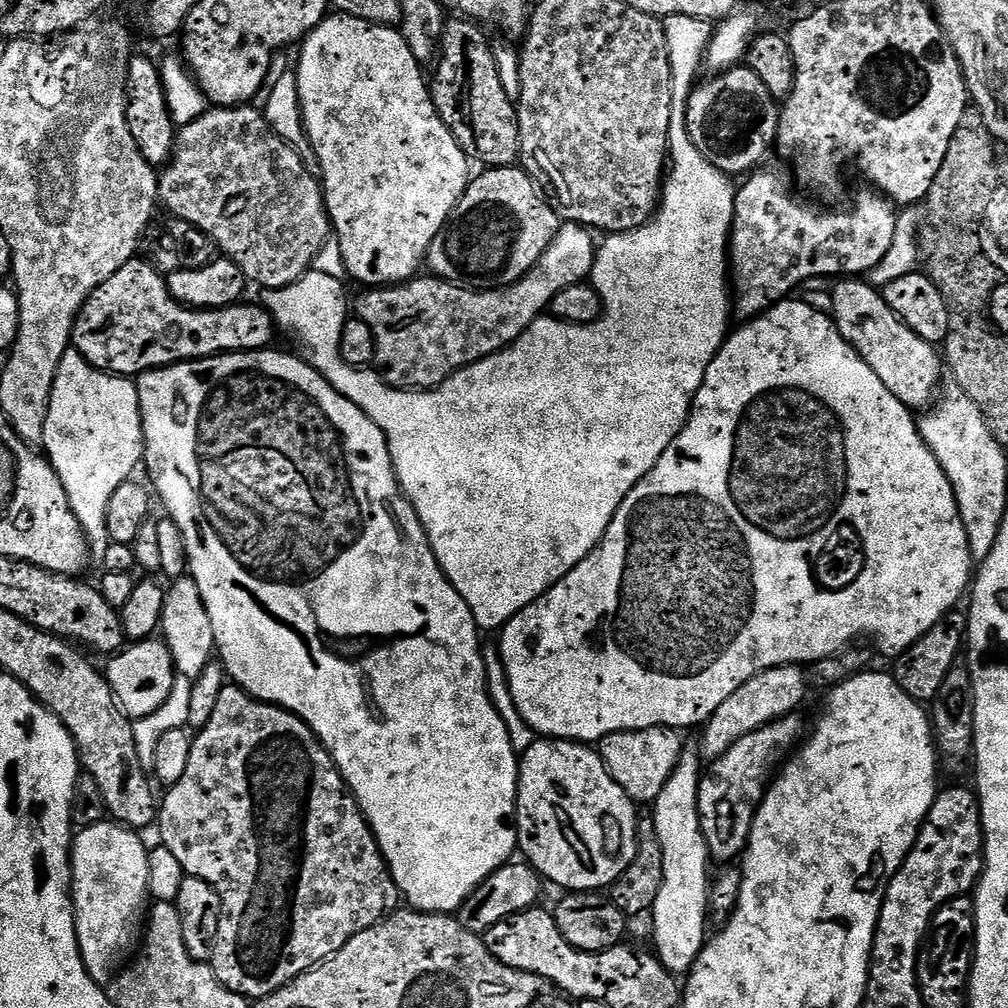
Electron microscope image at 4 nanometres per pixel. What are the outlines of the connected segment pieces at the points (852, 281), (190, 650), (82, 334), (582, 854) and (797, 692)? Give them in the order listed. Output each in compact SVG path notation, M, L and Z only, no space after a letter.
M844 278L833 290L830 315L837 330L866 361L870 370L882 378L882 386L886 386L886 390L890 390L898 402L913 410L927 409L937 395L936 383L940 380L940 368L942 372L942 360L937 349L918 338L914 330L907 328L896 317L894 310L886 306L883 295L871 283L864 281L863 284L862 281L860 278Z
M185 574L167 585L160 626L163 643L167 647L168 655L171 656L177 673L187 680L197 680L202 670L206 670L206 666L213 663L216 639L214 626L210 626L210 614L206 614L202 594L192 581L191 575Z
M134 258L118 274L106 278L80 307L72 327L71 347L93 368L125 378L184 360L267 349L274 333L272 314L259 303L244 303L225 308L187 308L174 299L167 279L147 259Z
M537 738L518 760L520 780L516 784L516 835L523 859L545 881L553 880L560 890L587 892L604 890L616 883L630 867L637 851L637 805L614 782L595 747L574 740Z
M783 664L750 678L750 682L746 682L737 692L730 694L730 698L726 698L726 702L722 702L722 706L718 706L716 713L703 725L704 737L701 738L700 744L698 743L703 759L715 762L740 738L746 738L746 734L757 732L784 716L793 715L807 692L810 692L810 684L806 679L805 669L795 664Z

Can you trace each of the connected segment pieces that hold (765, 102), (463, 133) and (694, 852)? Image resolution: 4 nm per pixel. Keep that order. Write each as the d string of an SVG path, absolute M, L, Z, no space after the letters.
M746 66L730 68L713 76L716 76L713 80L695 85L682 117L702 158L718 166L718 170L730 178L743 177L763 165L764 155L773 151L776 127L780 124L780 108L770 90L766 90L762 78Z
M452 19L445 23L438 59L434 64L436 77L430 80L436 114L442 118L450 134L454 134L458 146L469 161L481 160L488 168L515 165L520 158L516 104L506 96L506 90L503 89L493 45L488 45L484 37L485 29L477 21Z
M685 747L674 774L651 805L665 867L664 885L650 911L652 936L656 939L654 952L660 963L673 974L692 971L705 946L704 927L710 917L710 857L698 810L698 790L702 779L700 764L701 753L695 747Z

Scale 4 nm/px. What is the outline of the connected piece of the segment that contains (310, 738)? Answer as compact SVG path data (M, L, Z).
M226 686L222 690L222 694L218 694L218 703L214 706L214 715L211 716L210 722L206 722L206 726L199 729L193 735L192 749L190 750L190 763L186 766L182 778L177 784L171 785L167 789L168 792L158 804L158 829L160 828L159 843L166 850L170 850L170 854L174 854L174 858L178 858L178 862L182 865L182 870L185 876L197 876L206 882L210 882L210 886L214 886L214 890L220 895L222 902L222 918L218 926L218 938L214 942L214 950L212 951L212 973L219 978L220 984L226 986L231 992L236 992L238 995L245 998L263 998L272 992L276 992L282 986L286 986L292 980L297 980L304 972L309 972L315 968L317 964L322 964L329 960L335 952L342 950L342 946L346 946L346 942L350 942L350 938L354 938L354 934L362 934L362 930L370 930L370 926L374 926L379 920L385 919L393 910L399 909L402 904L400 891L396 889L396 884L392 881L392 871L388 868L388 863L384 861L384 856L380 853L380 847L376 841L375 834L372 833L372 827L368 825L368 819L364 817L363 812L356 804L356 799L352 797L352 793L348 791L348 785L344 782L344 776L336 769L336 764L332 761L332 755L328 753L322 746L319 738L310 730L310 726L306 721L299 720L292 712L287 712L285 708L279 708L277 704L268 704L265 700L255 700L252 695L245 692L239 686Z

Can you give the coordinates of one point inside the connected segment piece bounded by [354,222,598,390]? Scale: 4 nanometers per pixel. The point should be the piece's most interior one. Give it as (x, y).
(425, 330)

